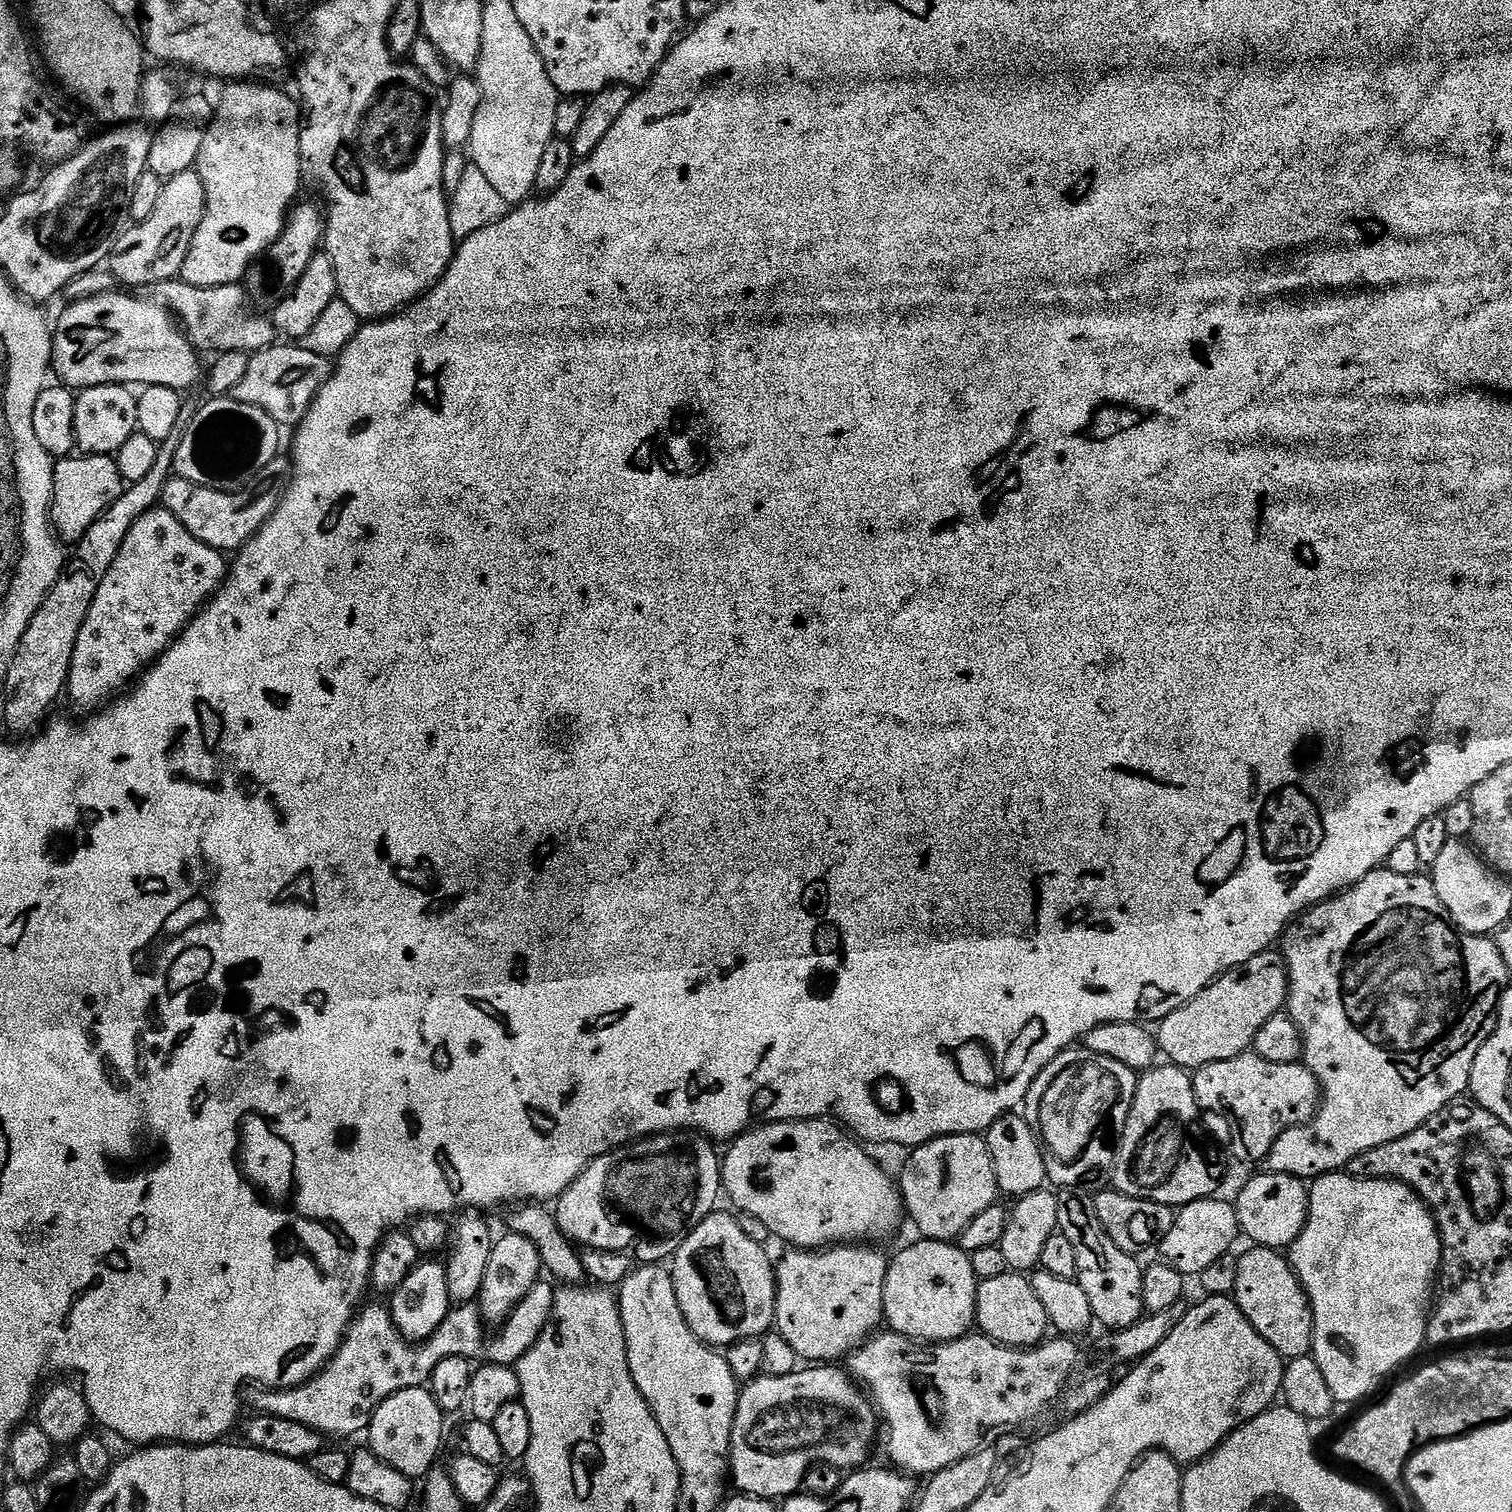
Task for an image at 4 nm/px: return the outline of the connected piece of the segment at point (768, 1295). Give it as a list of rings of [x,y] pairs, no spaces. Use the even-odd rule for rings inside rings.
[[[723,1210],[713,1212],[697,1228],[689,1231],[682,1246],[671,1257],[670,1271],[678,1306],[682,1306],[682,1314],[699,1340],[709,1346],[731,1346],[741,1340],[763,1337],[773,1327],[776,1319],[776,1270],[766,1248],[742,1230],[735,1215],[727,1216]]]

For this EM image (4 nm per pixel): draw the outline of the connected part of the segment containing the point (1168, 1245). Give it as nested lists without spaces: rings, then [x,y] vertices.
[[[1209,1198],[1207,1200],[1195,1200],[1183,1205],[1175,1213],[1170,1234],[1166,1234],[1159,1241],[1158,1249],[1165,1261],[1186,1278],[1199,1277],[1206,1266],[1218,1262],[1218,1258],[1229,1255],[1233,1251],[1232,1243],[1236,1236],[1241,1235],[1240,1223],[1236,1217],[1235,1203],[1228,1204],[1221,1198]]]

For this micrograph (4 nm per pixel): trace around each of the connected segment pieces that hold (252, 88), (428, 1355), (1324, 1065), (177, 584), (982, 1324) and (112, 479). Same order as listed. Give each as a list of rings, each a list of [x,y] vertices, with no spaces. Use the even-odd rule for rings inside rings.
[[[232,82],[227,85],[224,97],[217,103],[214,108],[214,115],[204,130],[202,138],[202,150],[196,159],[194,171],[200,175],[206,190],[206,210],[202,218],[202,226],[198,226],[198,234],[194,234],[192,249],[186,254],[186,262],[182,266],[179,279],[190,286],[199,288],[213,288],[214,286],[226,286],[227,284],[240,284],[248,275],[248,269],[267,252],[271,246],[282,234],[284,221],[288,219],[289,212],[292,211],[297,203],[296,195],[300,192],[300,180],[302,184],[302,173],[300,171],[300,130],[302,127],[302,108],[295,99],[292,100],[284,92],[279,92],[276,88],[267,88],[260,82]]]
[[[537,1282],[530,1290],[530,1294],[526,1294],[526,1298],[522,1298],[519,1306],[508,1315],[508,1320],[499,1325],[497,1332],[500,1333],[493,1340],[488,1340],[487,1334],[484,1333],[486,1321],[480,1315],[480,1309],[475,1303],[453,1307],[449,1311],[448,1317],[442,1322],[442,1326],[438,1326],[438,1330],[432,1337],[413,1344],[405,1340],[404,1335],[396,1329],[392,1321],[392,1313],[385,1305],[383,1308],[380,1304],[365,1303],[353,1316],[347,1332],[344,1333],[344,1341],[340,1343],[338,1351],[332,1355],[332,1359],[305,1384],[298,1384],[295,1388],[289,1388],[279,1393],[279,1415],[285,1416],[290,1422],[298,1422],[302,1426],[306,1426],[325,1438],[356,1436],[359,1432],[361,1435],[371,1424],[372,1415],[376,1413],[378,1406],[382,1406],[382,1402],[386,1402],[386,1398],[407,1388],[425,1387],[432,1379],[434,1366],[438,1366],[438,1362],[442,1362],[442,1358],[466,1358],[473,1362],[514,1366],[531,1350],[534,1342],[540,1337],[542,1330],[552,1317],[552,1303],[557,1289],[551,1283],[548,1283],[549,1285],[544,1283]]]
[[[1377,870],[1366,874],[1351,888],[1300,913],[1284,930],[1282,937],[1282,955],[1288,969],[1288,1002],[1286,1011],[1292,1021],[1300,1027],[1304,1035],[1304,1055],[1302,1063],[1315,1075],[1322,1093],[1320,1107],[1315,1116],[1307,1124],[1298,1128],[1288,1128],[1274,1142],[1266,1161],[1269,1172],[1296,1176],[1299,1180],[1311,1182],[1319,1176],[1347,1169],[1351,1160],[1359,1156],[1367,1157],[1376,1148],[1392,1144],[1410,1135],[1414,1130],[1453,1103],[1463,1092],[1469,1091],[1468,1083],[1474,1066],[1474,1058],[1478,1058],[1478,1050],[1494,1034],[1496,1014],[1500,1006],[1500,997],[1504,989],[1509,987],[1510,970],[1498,950],[1495,939],[1488,936],[1475,936],[1464,932],[1452,922],[1450,910],[1438,898],[1438,890],[1431,879],[1424,874],[1410,872],[1393,872]]]
[[[164,507],[142,514],[130,526],[130,534],[106,570],[90,614],[78,630],[66,696],[80,708],[96,710],[123,693],[219,592],[229,567],[225,553],[198,542]]]
[[[1011,1270],[998,1278],[977,1283],[976,1324],[979,1331],[989,1340],[1013,1348],[1033,1347],[1041,1343],[1050,1332],[1046,1306],[1038,1302],[1038,1294],[1034,1294],[1031,1279],[1027,1275],[1017,1274]]]
[[[76,454],[71,458],[57,459],[52,473],[51,517],[55,535],[65,545],[79,544],[92,523],[123,494],[125,487],[122,474],[112,456]]]

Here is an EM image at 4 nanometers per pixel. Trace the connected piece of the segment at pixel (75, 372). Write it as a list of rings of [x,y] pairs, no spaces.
[[[113,290],[107,293],[104,293],[101,296],[92,296],[90,299],[78,300],[72,303],[69,303],[67,306],[68,309],[60,316],[60,321],[55,321],[54,324],[54,335],[52,337],[52,367],[51,371],[56,372],[60,375],[59,383],[61,385],[67,386],[73,390],[83,390],[85,388],[93,388],[94,386],[106,386],[107,384],[123,384],[125,386],[147,386],[153,384],[154,386],[166,386],[167,388],[175,388],[177,390],[185,390],[196,379],[201,379],[202,370],[200,374],[200,360],[201,357],[198,355],[195,348],[192,347],[188,337],[184,335],[183,328],[180,327],[175,316],[168,311],[167,308],[161,306],[159,303],[153,302],[151,299],[148,300],[139,300],[139,295],[129,294],[127,291],[119,292],[119,290]]]

